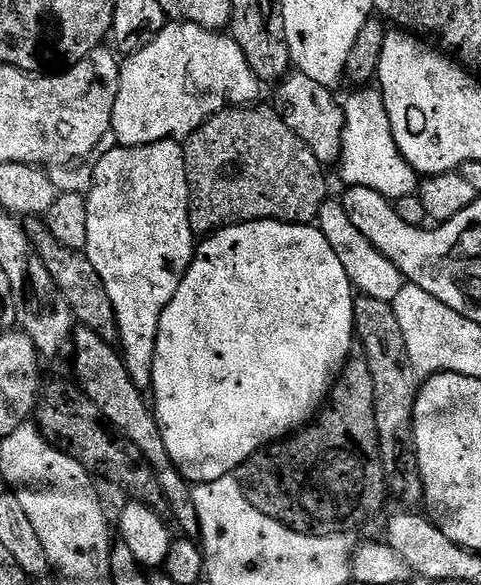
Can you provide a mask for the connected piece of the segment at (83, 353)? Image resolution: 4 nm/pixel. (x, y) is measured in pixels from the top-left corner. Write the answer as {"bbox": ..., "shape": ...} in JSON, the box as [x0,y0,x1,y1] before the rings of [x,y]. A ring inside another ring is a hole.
{"bbox":[72,327,200,538],"shape":[[[75,327],[72,337],[74,352],[74,376],[77,387],[102,411],[102,418],[121,439],[132,442],[144,454],[146,461],[158,476],[160,490],[166,499],[169,515],[174,515],[173,523],[183,537],[194,538],[200,533],[200,518],[194,505],[194,489],[191,481],[185,480],[164,446],[164,438],[158,429],[151,405],[144,397],[143,389],[137,388],[124,366],[121,355],[111,341],[100,338],[90,328]]]}

